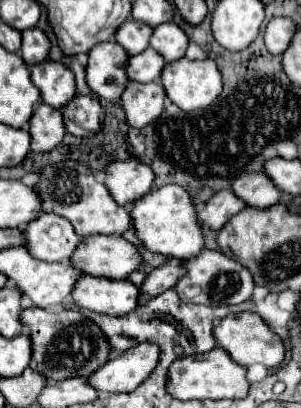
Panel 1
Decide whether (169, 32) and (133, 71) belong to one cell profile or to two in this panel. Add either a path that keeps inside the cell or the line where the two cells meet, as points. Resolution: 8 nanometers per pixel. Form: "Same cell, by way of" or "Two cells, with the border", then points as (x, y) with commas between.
Two cells, with the border (150, 47), (153, 48), (155, 52), (158, 52), (165, 59), (166, 63)

